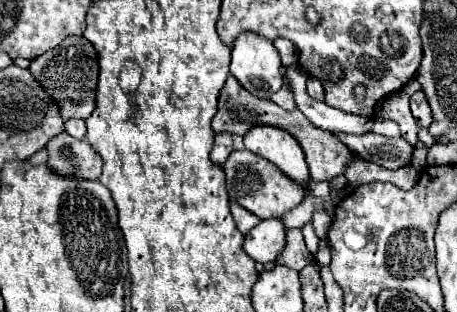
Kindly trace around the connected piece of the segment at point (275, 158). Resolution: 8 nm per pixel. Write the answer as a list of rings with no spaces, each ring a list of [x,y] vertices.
[[[254,126],[250,134],[244,136],[244,144],[250,152],[270,160],[288,178],[298,182],[304,188],[304,196],[312,196],[304,152],[288,132],[274,126]]]

